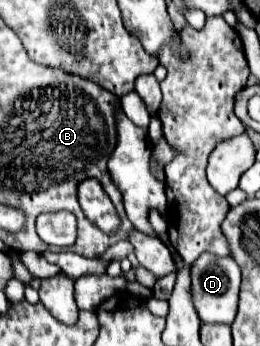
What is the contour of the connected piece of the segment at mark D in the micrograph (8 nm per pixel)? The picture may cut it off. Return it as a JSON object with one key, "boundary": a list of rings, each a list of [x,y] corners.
{"boundary":[[[200,255],[192,263],[192,301],[198,311],[200,321],[204,323],[232,323],[238,309],[238,291],[240,291],[242,273],[238,263],[228,257],[218,255]]]}

